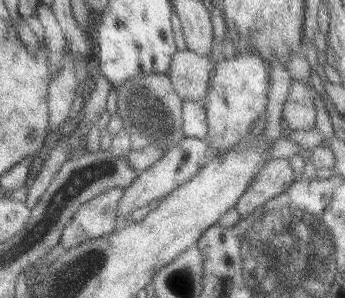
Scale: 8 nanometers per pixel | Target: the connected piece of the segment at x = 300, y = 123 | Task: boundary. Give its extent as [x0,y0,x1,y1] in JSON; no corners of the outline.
[281,80,318,134]

